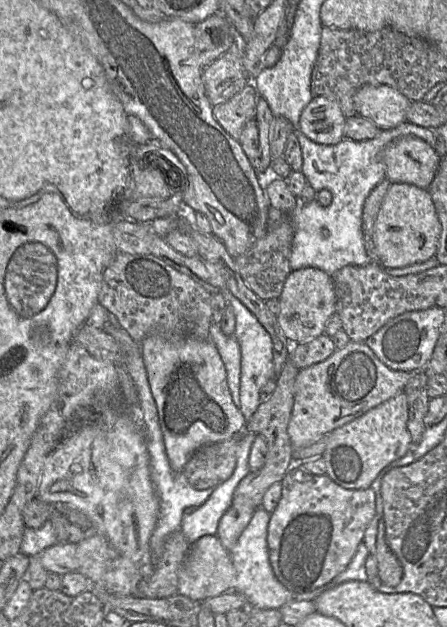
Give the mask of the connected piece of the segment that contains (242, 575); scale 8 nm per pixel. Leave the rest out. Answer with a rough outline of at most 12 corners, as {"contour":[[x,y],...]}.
{"contour":[[258,507],[229,551],[248,608],[294,601],[269,561],[269,512]]}

